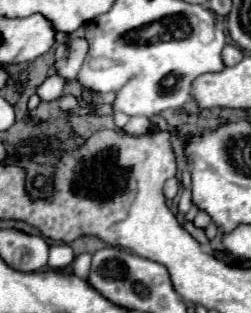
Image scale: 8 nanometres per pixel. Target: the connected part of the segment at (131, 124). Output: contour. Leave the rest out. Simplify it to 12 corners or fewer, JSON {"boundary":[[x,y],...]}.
{"boundary":[[130,117],[124,125],[128,135],[144,135],[150,131],[148,117]]}

